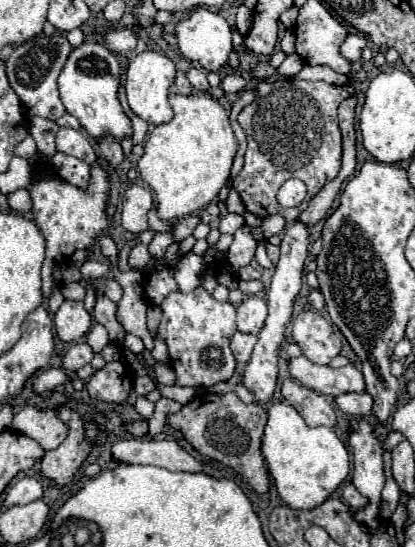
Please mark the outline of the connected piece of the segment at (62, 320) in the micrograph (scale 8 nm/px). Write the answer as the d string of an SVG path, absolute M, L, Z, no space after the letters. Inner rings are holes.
M64 300L64 304L54 314L54 328L56 336L62 342L76 342L80 340L92 326L92 316L86 312L82 302Z

